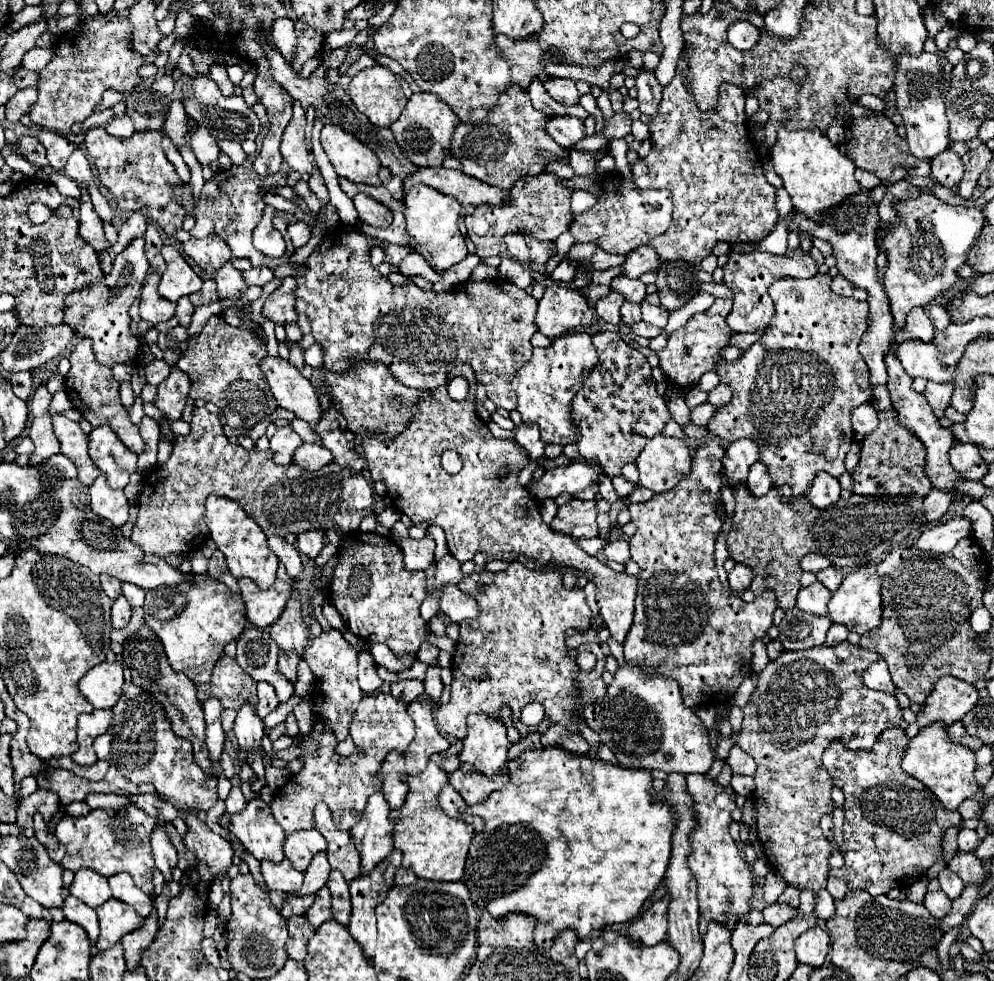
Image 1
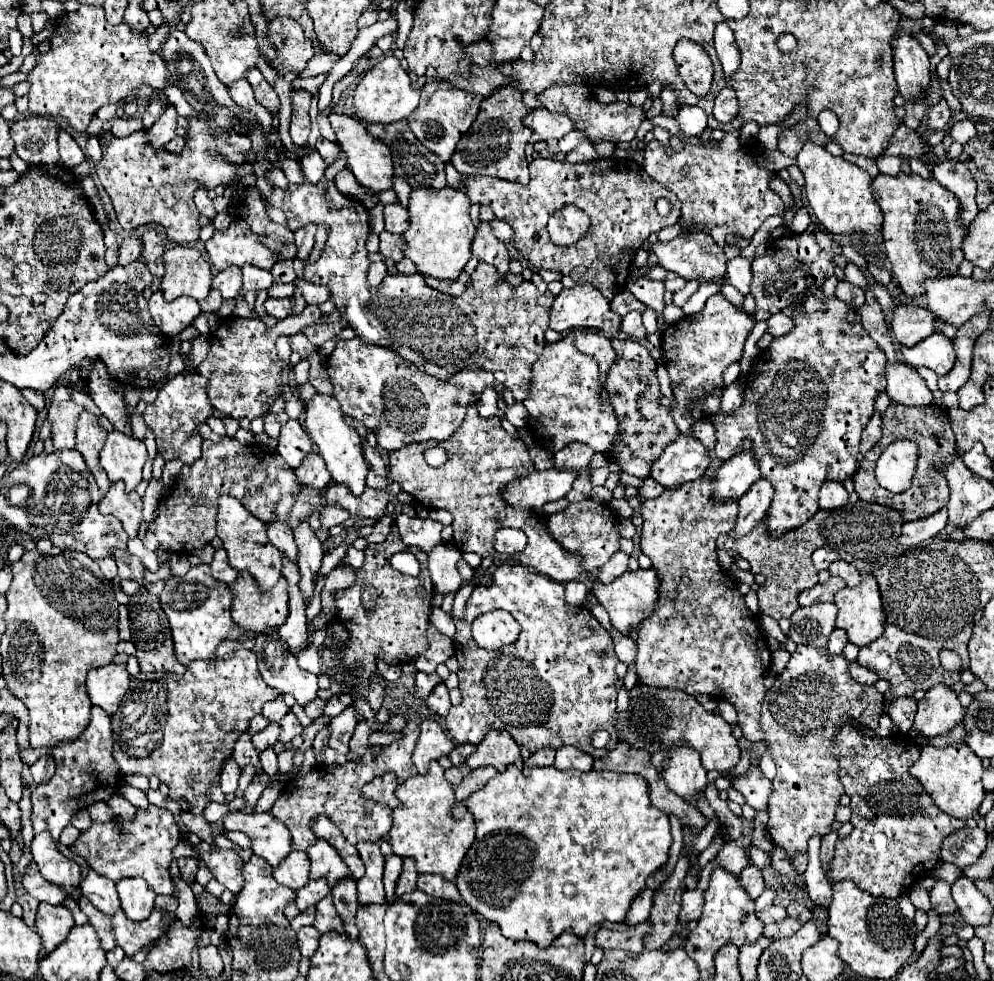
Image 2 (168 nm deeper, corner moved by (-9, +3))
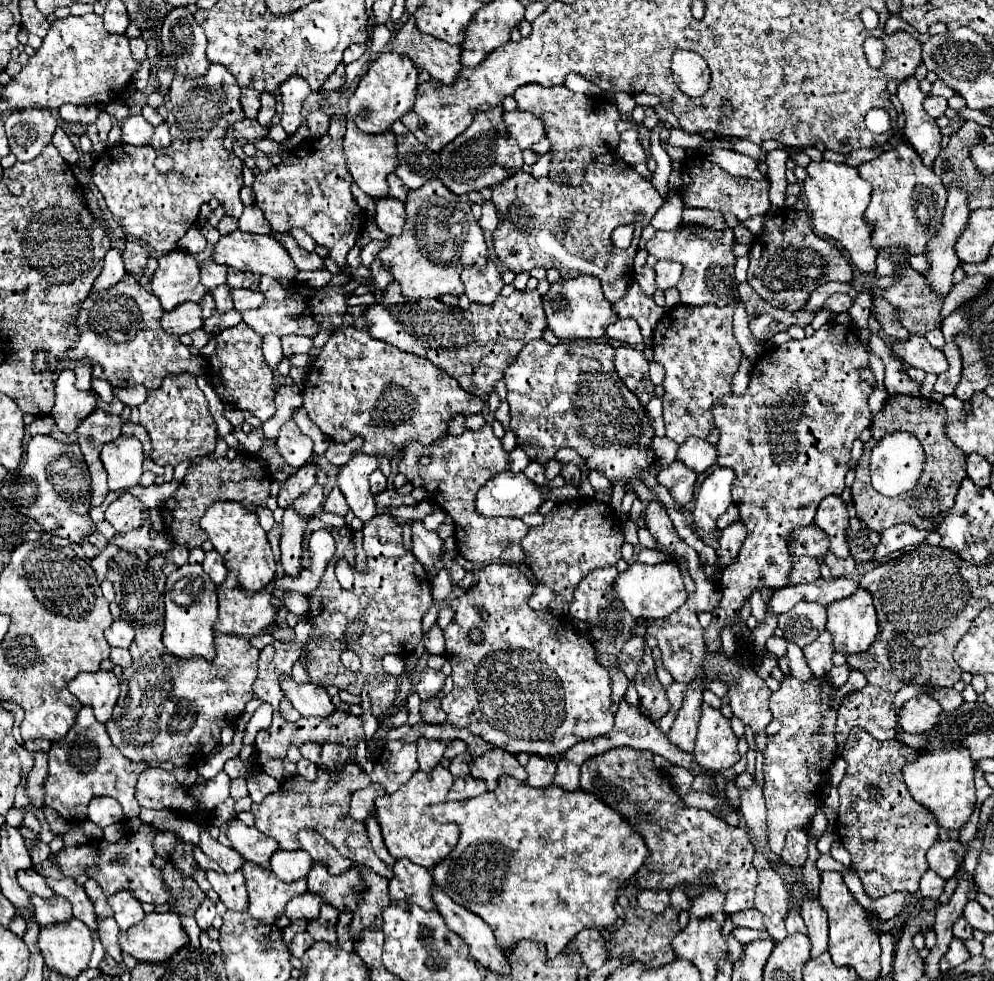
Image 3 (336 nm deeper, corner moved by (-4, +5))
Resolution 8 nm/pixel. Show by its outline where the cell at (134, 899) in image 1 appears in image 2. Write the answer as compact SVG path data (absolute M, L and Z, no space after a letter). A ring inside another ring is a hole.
M125 878L117 882L117 894L121 900L121 910L129 920L141 922L153 912L155 892L143 878Z

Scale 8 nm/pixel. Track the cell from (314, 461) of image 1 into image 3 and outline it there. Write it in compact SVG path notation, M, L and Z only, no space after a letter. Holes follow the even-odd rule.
M312 462L298 468L298 472L292 474L284 482L284 486L282 486L280 494L278 494L278 506L288 508L300 494L304 494L308 488L312 488L316 484L316 474L318 474L318 466L312 464Z

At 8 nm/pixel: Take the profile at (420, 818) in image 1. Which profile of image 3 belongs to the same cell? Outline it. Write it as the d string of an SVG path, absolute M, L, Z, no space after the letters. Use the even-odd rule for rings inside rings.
M436 766L432 772L422 772L422 770L414 772L412 778L404 786L400 786L400 790L396 790L394 794L384 794L376 798L376 808L378 808L376 818L382 828L386 848L396 860L408 858L414 864L420 864L432 870L436 862L442 862L454 850L460 838L460 826L440 824L426 814L426 806L446 800L446 794L452 782L454 778L450 776L450 772L442 766Z

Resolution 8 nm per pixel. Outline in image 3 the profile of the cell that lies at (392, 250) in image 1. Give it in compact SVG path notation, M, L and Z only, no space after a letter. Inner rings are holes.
M372 240L368 246L364 246L362 248L362 266L366 266L366 268L370 268L370 264L374 262L374 258L378 256L378 252L382 250L382 248L386 248L386 242L376 242L376 240Z

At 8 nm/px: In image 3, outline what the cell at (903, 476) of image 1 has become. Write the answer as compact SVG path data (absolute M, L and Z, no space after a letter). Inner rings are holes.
M902 394L888 396L884 408L872 420L872 440L868 440L864 444L864 456L860 458L858 468L856 468L856 480L852 484L852 502L856 508L856 516L864 524L868 524L872 530L878 530L878 532L882 532L894 524L902 524L902 522L912 524L920 530L938 528L944 514L948 514L948 510L952 508L956 490L966 476L964 460L966 460L966 454L962 450L958 450L958 446L954 446L954 442L946 436L946 410L942 404L928 400L928 398L912 398L912 396L902 396ZM896 430L914 434L926 452L922 476L918 478L916 488L912 488L906 494L906 498L904 496L886 498L886 496L878 494L868 482L868 458L870 458L872 448L886 434L892 434Z

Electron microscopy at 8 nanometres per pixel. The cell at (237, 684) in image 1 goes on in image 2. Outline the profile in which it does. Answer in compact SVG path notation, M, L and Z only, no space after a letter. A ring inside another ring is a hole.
M223 640L217 648L215 660L195 660L181 676L165 676L165 672L141 672L131 676L129 692L111 718L115 736L113 758L121 766L123 774L143 774L147 778L153 774L159 776L159 780L169 786L169 796L173 800L185 798L191 804L191 812L201 816L203 808L209 804L205 792L211 784L215 784L219 768L225 760L225 744L235 742L239 734L247 730L249 720L261 714L263 704L275 700L279 694L281 692L269 688L269 684L261 680L257 656L251 650L247 650L239 640Z

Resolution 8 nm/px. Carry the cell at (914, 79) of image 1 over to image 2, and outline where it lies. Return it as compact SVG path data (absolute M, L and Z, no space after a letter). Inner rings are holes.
M941 98L939 104L935 104L929 112L929 126L933 132L937 130L945 130L947 128L947 122L949 122L949 116L951 116L951 110L945 102L945 98Z

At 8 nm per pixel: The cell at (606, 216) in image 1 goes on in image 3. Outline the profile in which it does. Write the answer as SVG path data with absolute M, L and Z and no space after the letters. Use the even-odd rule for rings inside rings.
M598 160L590 162L584 170L584 180L580 186L560 184L560 182L554 182L550 176L534 178L532 174L520 170L512 178L504 180L502 184L490 186L490 190L492 190L490 200L496 206L498 218L500 218L498 228L492 232L492 244L494 244L494 250L502 264L506 264L516 274L528 272L528 270L540 266L540 268L556 268L564 280L572 280L576 276L596 276L602 282L602 290L604 290L604 296L608 302L616 302L624 296L628 282L634 276L632 262L638 252L640 230L650 224L656 210L664 204L662 196L656 192L652 182L648 182L630 164L626 164L622 160L616 160L612 164L604 164ZM638 210L644 212L644 220L642 220L642 224L634 226L634 240L632 240L630 248L626 248L626 250L616 248L610 238L612 230L618 226L624 226L624 224L632 224L634 212L638 212Z

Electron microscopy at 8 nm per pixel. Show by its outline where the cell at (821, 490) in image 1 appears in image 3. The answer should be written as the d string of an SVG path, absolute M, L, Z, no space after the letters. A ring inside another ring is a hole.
M826 496L816 512L814 524L820 526L830 536L830 552L838 558L848 558L848 546L844 540L844 528L848 524L846 504L840 496Z

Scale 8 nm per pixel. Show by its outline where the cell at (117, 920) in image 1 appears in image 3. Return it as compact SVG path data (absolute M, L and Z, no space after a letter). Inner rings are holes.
M174 912L146 914L140 924L120 932L122 952L140 962L166 962L186 944L188 936Z

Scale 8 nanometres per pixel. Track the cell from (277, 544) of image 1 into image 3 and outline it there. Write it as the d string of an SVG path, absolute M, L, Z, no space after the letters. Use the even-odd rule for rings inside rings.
M258 506L258 508L256 508L256 514L258 514L258 518L260 518L260 524L262 524L264 532L270 532L270 530L276 526L276 520L274 520L272 512L270 512L266 506Z

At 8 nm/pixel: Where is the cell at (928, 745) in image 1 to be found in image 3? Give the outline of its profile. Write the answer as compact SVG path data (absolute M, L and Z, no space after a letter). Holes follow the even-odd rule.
M940 748L922 752L914 762L902 768L904 782L916 802L926 806L938 820L940 826L956 830L968 822L976 808L974 794L974 762L964 748Z

